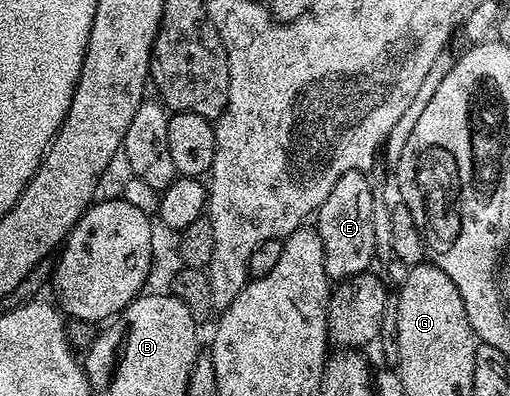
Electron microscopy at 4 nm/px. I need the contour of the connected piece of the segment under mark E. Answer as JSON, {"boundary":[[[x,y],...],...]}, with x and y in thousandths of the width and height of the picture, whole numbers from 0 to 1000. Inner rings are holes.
{"boundary":[[[684,429],[659,455],[659,475],[643,485],[643,505],[624,528],[620,578],[635,616],[635,677],[649,707],[716,692],[737,652],[737,586],[733,583],[735,472],[725,472],[720,442],[706,429]]]}

